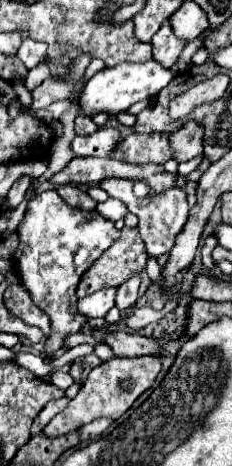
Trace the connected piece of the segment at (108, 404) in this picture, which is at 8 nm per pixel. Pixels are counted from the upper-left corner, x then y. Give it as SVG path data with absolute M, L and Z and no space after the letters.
M141 356L141 358L111 358L107 362L103 362L101 366L93 368L89 372L87 382L83 384L81 392L69 402L69 406L59 412L45 428L43 434L49 438L57 438L61 434L69 434L73 430L79 430L83 424L93 422L97 418L109 418L109 420L117 420L121 414L125 414L133 402L139 398L141 392L145 392L155 376L161 370L161 360L153 358L153 356Z

